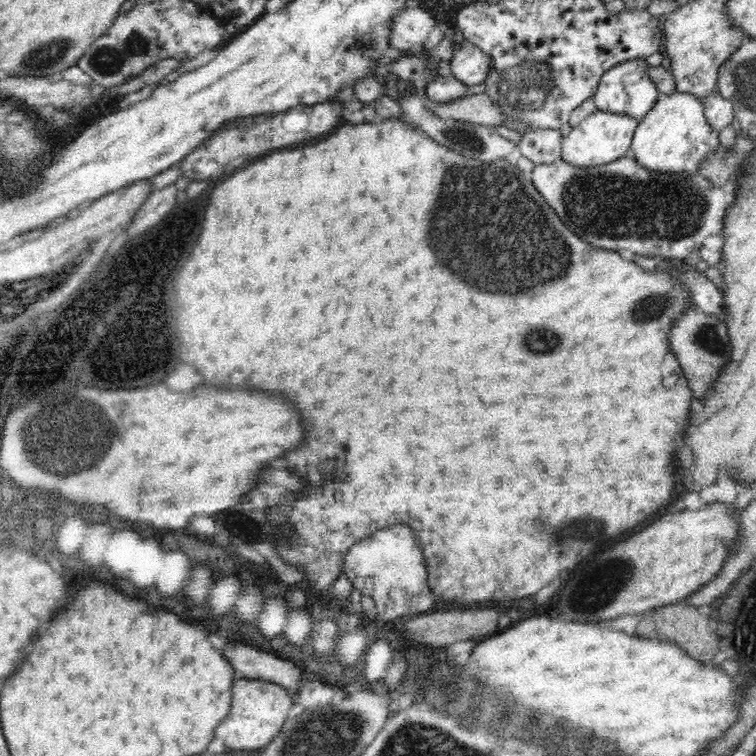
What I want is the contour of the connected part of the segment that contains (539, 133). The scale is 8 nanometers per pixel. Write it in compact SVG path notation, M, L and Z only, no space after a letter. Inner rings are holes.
M536 129L521 137L518 149L535 165L549 165L561 158L563 138L559 130Z

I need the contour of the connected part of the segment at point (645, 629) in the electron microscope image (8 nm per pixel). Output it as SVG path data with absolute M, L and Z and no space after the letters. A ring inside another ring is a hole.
M666 605L661 611L654 610L640 617L636 626L636 634L642 638L656 638L657 641L674 643L682 648L690 658L700 664L708 664L718 650L718 635L714 630L714 622L698 612L698 607L690 605Z

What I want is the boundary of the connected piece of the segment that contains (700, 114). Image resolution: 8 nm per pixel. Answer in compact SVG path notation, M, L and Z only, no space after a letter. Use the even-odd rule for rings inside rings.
M676 91L658 98L648 114L639 120L628 155L646 170L691 177L719 146L719 134L708 125L702 101L690 93Z

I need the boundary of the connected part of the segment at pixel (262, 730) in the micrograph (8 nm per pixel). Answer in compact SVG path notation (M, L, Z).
M260 679L236 680L232 686L234 700L230 714L218 724L216 736L234 750L256 750L266 746L284 726L286 714L292 706L292 694L284 687Z

